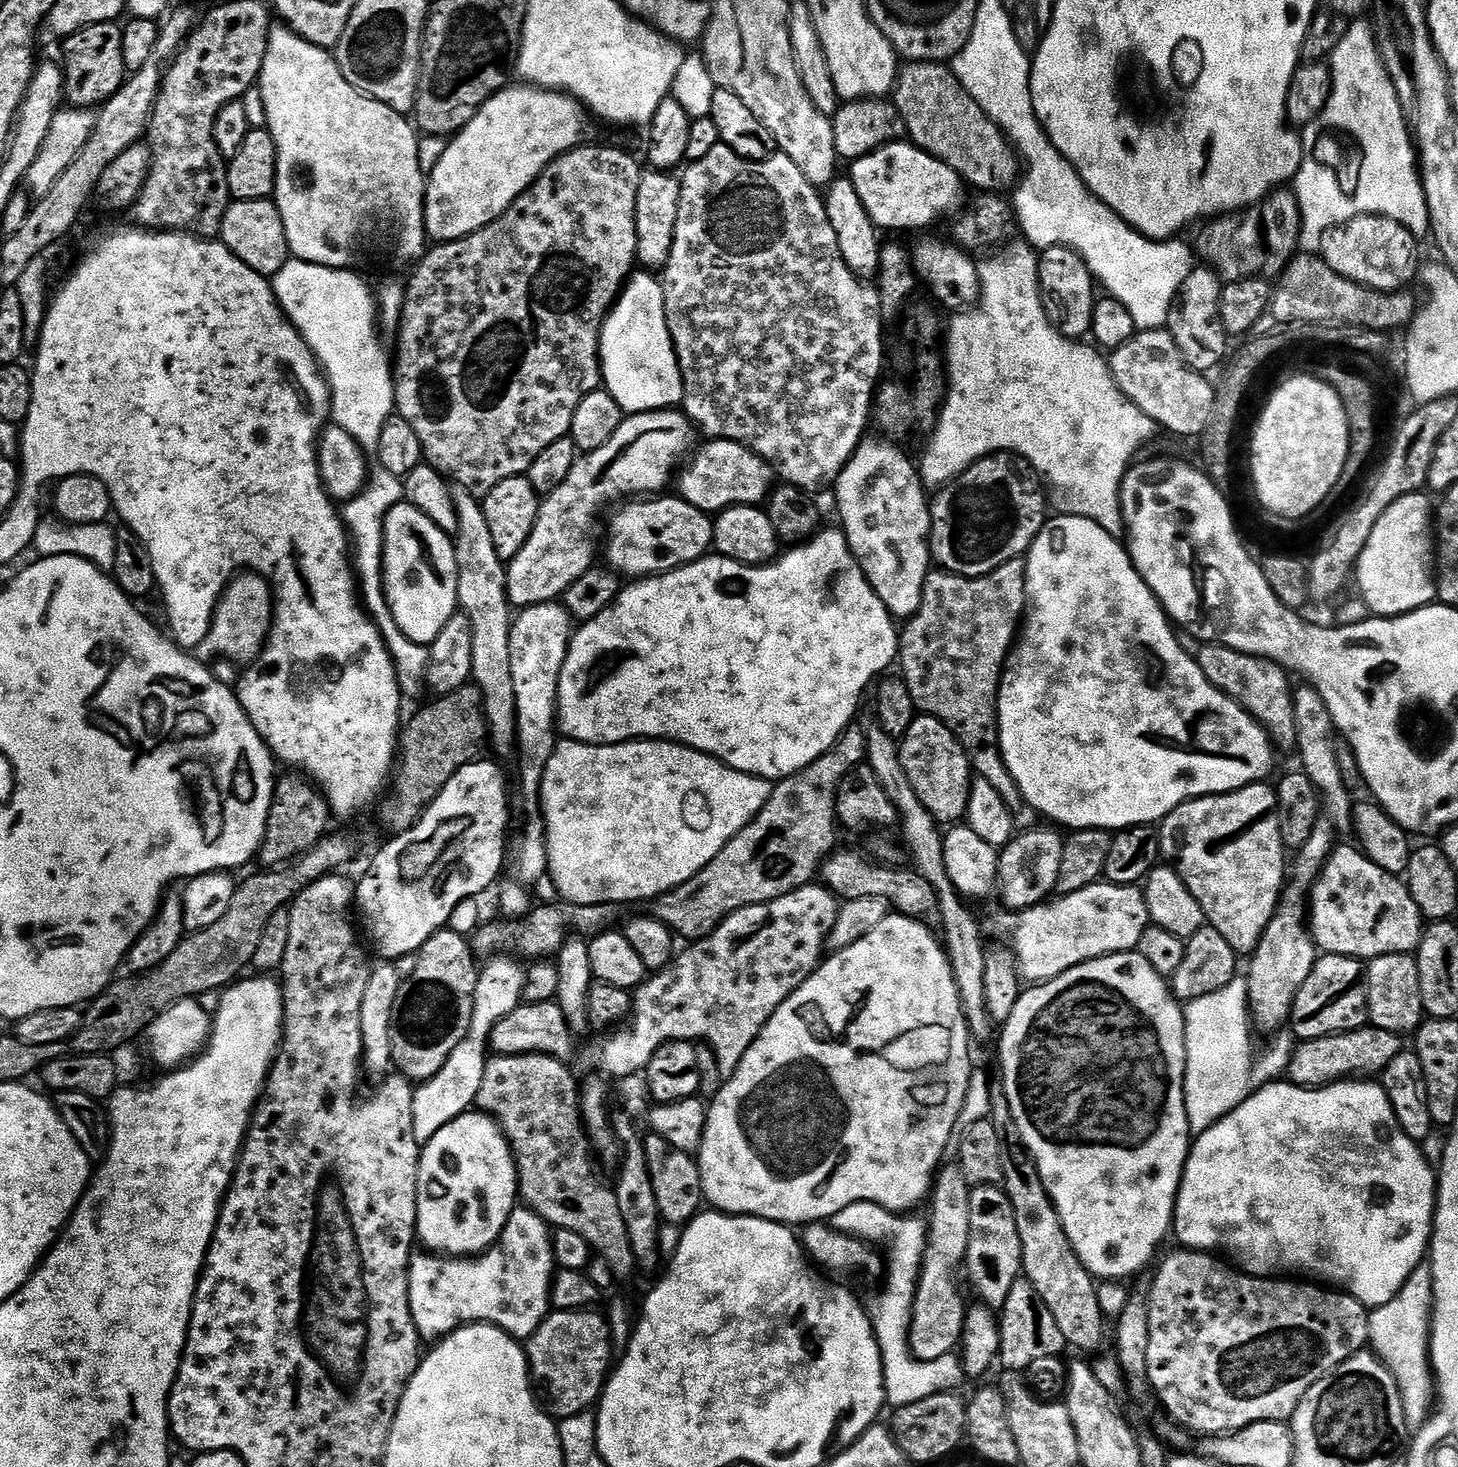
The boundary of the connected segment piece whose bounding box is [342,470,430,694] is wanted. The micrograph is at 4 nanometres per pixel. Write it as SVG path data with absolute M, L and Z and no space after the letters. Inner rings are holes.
M380 470L377 471L377 476L367 481L366 487L359 495L351 497L343 505L342 519L346 525L347 531L350 533L350 544L354 549L354 564L358 571L359 581L362 583L362 598L365 609L370 613L375 620L377 627L380 628L380 633L384 636L384 643L388 645L389 652L392 653L392 661L396 663L396 680L400 683L401 693L408 694L408 691L415 686L416 683L421 683L422 677L427 673L430 663L430 652L425 645L415 644L407 640L402 634L402 630L394 622L392 611L388 609L388 600L384 597L382 589L382 569L384 566L384 515L392 509L395 504L401 503L404 495L404 486L401 477L392 476L391 473Z

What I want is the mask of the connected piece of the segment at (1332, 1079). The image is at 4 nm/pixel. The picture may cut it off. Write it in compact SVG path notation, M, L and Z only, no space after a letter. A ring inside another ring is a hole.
M1365 1026L1354 1029L1353 1032L1338 1032L1334 1033L1333 1036L1306 1040L1293 1051L1292 1061L1288 1064L1286 1076L1293 1084L1303 1084L1310 1088L1319 1088L1322 1084L1335 1084L1338 1080L1356 1078L1361 1074L1372 1074L1368 1072L1380 1074L1383 1073L1385 1066L1388 1065L1399 1052L1405 1051L1406 1044L1403 1044L1400 1040L1403 1040L1401 1033L1382 1030L1375 1026Z

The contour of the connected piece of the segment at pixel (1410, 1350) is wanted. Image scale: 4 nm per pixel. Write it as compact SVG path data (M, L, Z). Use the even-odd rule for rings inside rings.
M1417 1274L1411 1276L1406 1287L1396 1295L1394 1300L1375 1309L1370 1316L1371 1347L1379 1353L1397 1376L1401 1392L1404 1395L1405 1409L1413 1417L1420 1416L1419 1418L1427 1417L1434 1408L1434 1369L1430 1359L1430 1292L1427 1292L1427 1288L1430 1287L1429 1289L1431 1289L1433 1284L1434 1280L1431 1275Z

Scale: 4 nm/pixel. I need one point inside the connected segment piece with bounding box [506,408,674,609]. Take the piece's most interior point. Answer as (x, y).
(558, 552)

